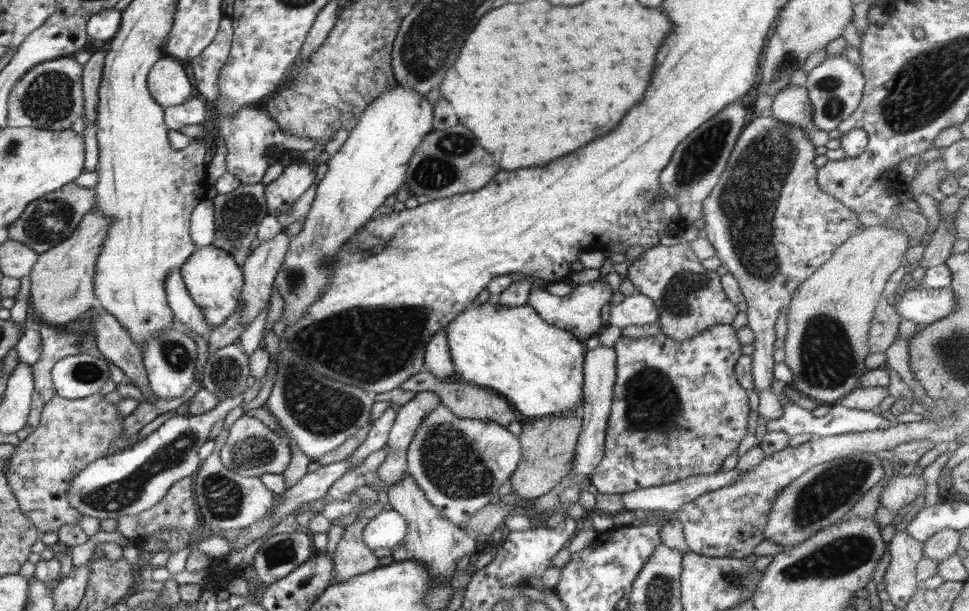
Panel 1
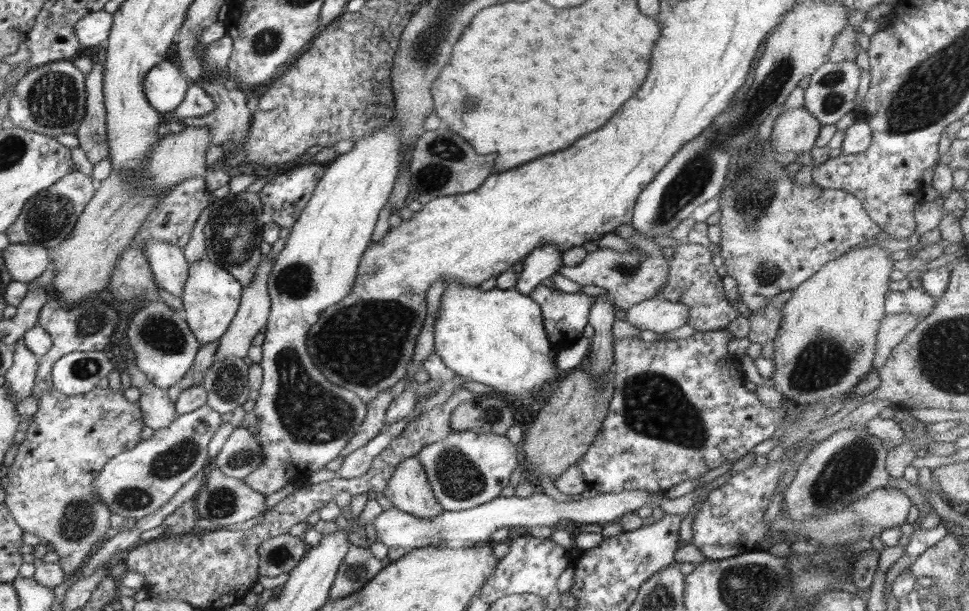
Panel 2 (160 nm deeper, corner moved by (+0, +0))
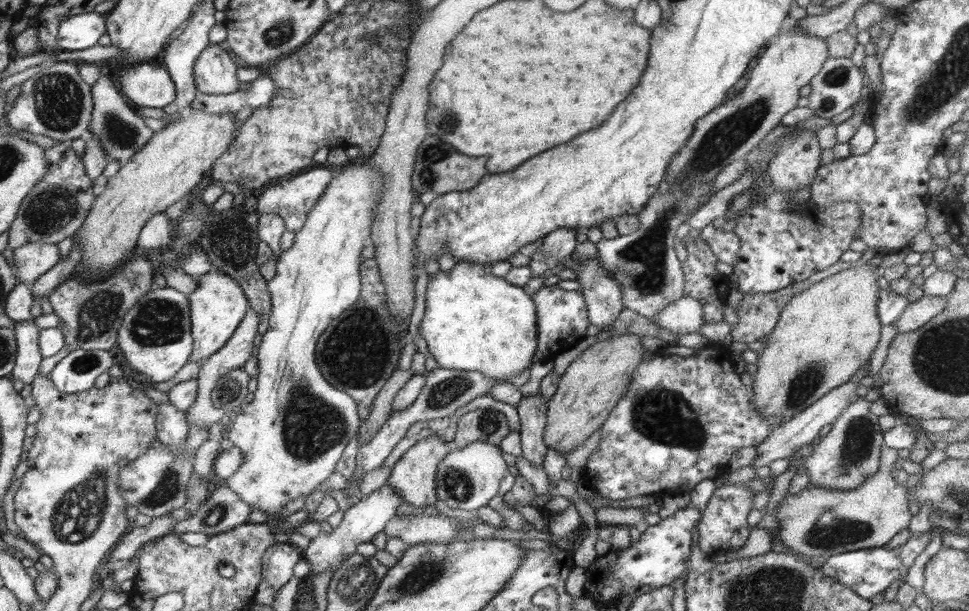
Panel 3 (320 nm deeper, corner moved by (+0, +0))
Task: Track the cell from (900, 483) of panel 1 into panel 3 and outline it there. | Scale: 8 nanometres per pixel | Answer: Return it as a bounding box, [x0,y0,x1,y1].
[774,445,911,558]

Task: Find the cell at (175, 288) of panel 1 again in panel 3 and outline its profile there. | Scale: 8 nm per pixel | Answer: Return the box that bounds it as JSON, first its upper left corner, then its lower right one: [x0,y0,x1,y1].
[136,212,172,257]

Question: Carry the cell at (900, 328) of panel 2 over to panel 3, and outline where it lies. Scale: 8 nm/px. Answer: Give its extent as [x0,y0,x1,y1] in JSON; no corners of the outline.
[892,294,948,333]

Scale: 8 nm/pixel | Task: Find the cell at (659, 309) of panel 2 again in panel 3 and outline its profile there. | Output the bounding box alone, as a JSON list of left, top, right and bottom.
[650,296,705,335]

